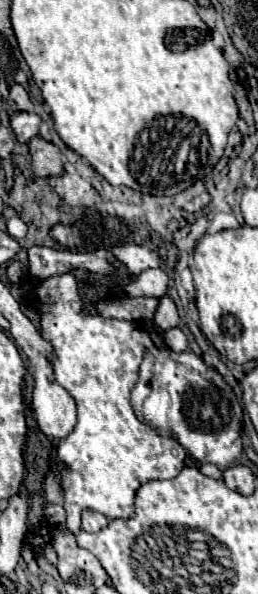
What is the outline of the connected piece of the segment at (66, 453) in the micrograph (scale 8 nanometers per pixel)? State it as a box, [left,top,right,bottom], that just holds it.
[31,272,185,534]

